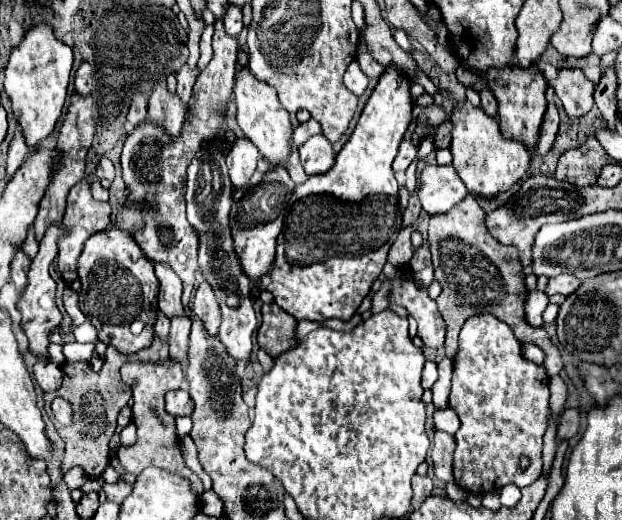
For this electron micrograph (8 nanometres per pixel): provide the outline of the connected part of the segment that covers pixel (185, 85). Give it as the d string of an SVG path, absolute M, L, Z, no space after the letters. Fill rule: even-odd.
M184 66L180 72L178 72L178 90L176 94L182 98L184 104L188 104L188 98L190 98L190 92L192 92L192 86L194 86L194 80L198 76L198 70L190 70L188 66Z

